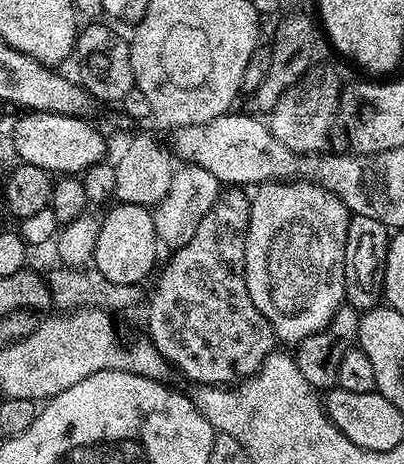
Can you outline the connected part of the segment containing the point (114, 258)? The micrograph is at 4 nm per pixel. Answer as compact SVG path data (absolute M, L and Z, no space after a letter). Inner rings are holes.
M118 202L110 208L106 216L103 215L100 220L92 266L113 283L126 285L145 283L145 278L150 273L153 275L159 265L160 243L156 236L156 224L151 207Z

